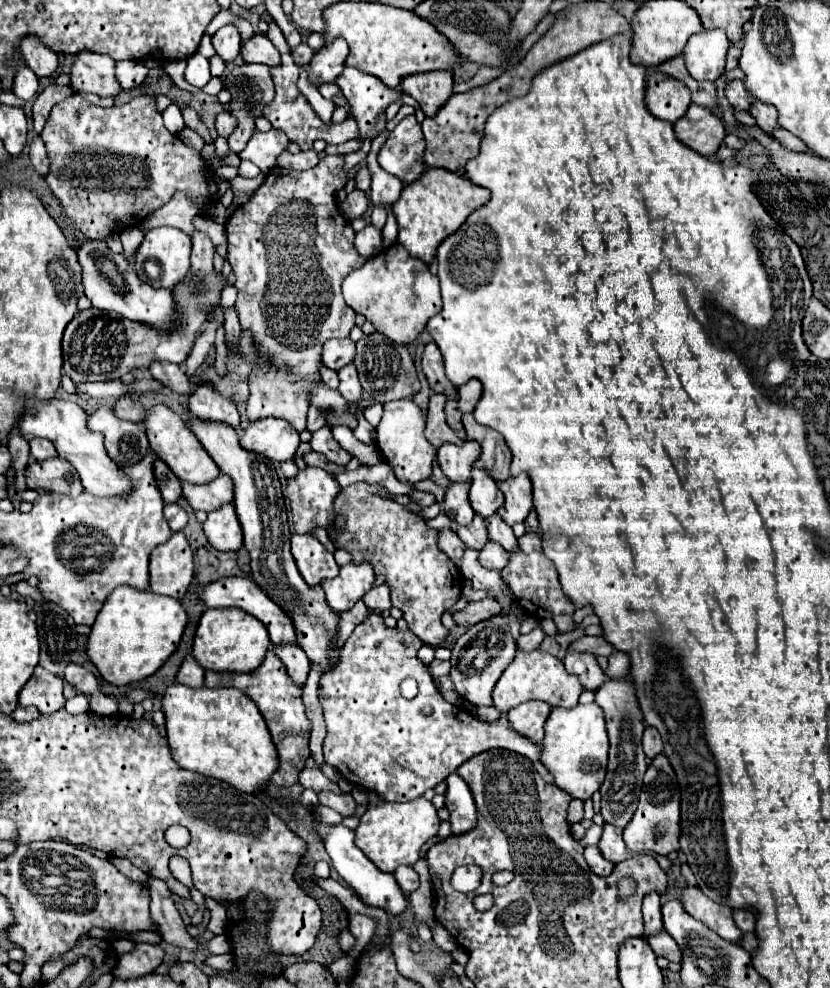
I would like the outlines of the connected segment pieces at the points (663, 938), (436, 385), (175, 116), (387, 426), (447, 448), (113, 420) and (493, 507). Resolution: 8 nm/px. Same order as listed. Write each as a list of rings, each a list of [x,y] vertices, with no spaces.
[[[666,930],[650,934],[648,944],[650,944],[652,950],[656,952],[656,956],[664,956],[664,958],[670,960],[670,962],[680,962],[680,958],[682,958],[676,940],[674,940]]]
[[[434,342],[426,344],[426,348],[424,348],[422,368],[424,368],[424,374],[426,374],[426,378],[428,378],[434,392],[446,394],[450,400],[458,398],[458,388],[446,378],[444,358],[442,358],[442,354],[440,354],[440,350],[438,350],[438,346]]]
[[[172,104],[172,106],[168,106],[168,108],[162,112],[162,116],[164,116],[166,128],[168,128],[172,134],[178,136],[178,134],[182,132],[182,128],[184,128],[184,120],[182,120],[180,108],[178,108],[176,104]]]
[[[412,398],[384,404],[384,416],[376,428],[376,446],[392,466],[396,478],[404,484],[416,484],[432,476],[432,460],[436,458],[436,448],[426,440],[424,424],[426,416]]]
[[[466,440],[462,446],[444,444],[438,448],[438,464],[452,482],[470,482],[472,464],[480,458],[480,444]]]
[[[102,406],[90,416],[88,428],[104,434],[108,456],[118,466],[132,466],[140,462],[140,458],[144,458],[144,454],[148,452],[144,424],[120,420],[118,416],[114,416],[114,410],[110,406]]]
[[[478,468],[472,470],[470,504],[474,512],[484,518],[496,514],[496,510],[504,504],[504,494],[498,490],[496,482],[484,470],[478,470]]]

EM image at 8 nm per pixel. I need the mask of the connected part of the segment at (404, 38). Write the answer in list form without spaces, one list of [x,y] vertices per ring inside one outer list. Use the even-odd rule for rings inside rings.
[[[338,2],[324,10],[326,42],[344,38],[350,46],[346,66],[380,78],[388,88],[398,88],[404,76],[430,70],[454,70],[460,62],[454,46],[444,34],[432,28],[432,24],[410,10],[386,6],[386,4],[358,4]]]

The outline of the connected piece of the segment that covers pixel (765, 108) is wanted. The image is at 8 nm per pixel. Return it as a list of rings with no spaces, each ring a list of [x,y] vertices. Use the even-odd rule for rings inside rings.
[[[752,100],[752,106],[750,106],[748,112],[754,116],[756,124],[758,124],[764,132],[772,134],[772,130],[778,128],[776,110],[774,110],[770,104],[764,104],[764,102],[760,102],[760,100]]]

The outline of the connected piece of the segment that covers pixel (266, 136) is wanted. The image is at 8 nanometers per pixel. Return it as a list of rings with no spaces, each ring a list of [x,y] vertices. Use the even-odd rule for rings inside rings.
[[[272,128],[270,132],[254,132],[250,142],[246,144],[246,150],[242,150],[238,156],[242,160],[254,162],[262,172],[268,172],[276,166],[276,156],[284,152],[286,146],[286,134],[282,130]]]

